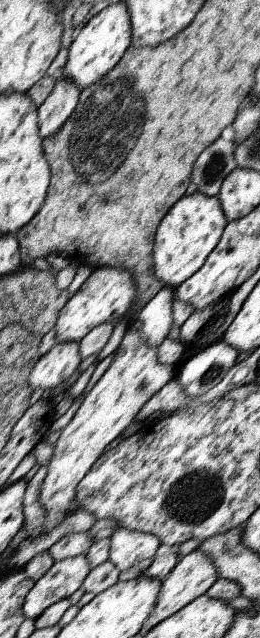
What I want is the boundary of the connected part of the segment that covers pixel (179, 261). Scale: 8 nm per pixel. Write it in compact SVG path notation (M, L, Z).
M198 191L182 196L162 218L155 235L153 264L156 282L175 289L194 276L222 239L227 225L217 196L204 196Z

